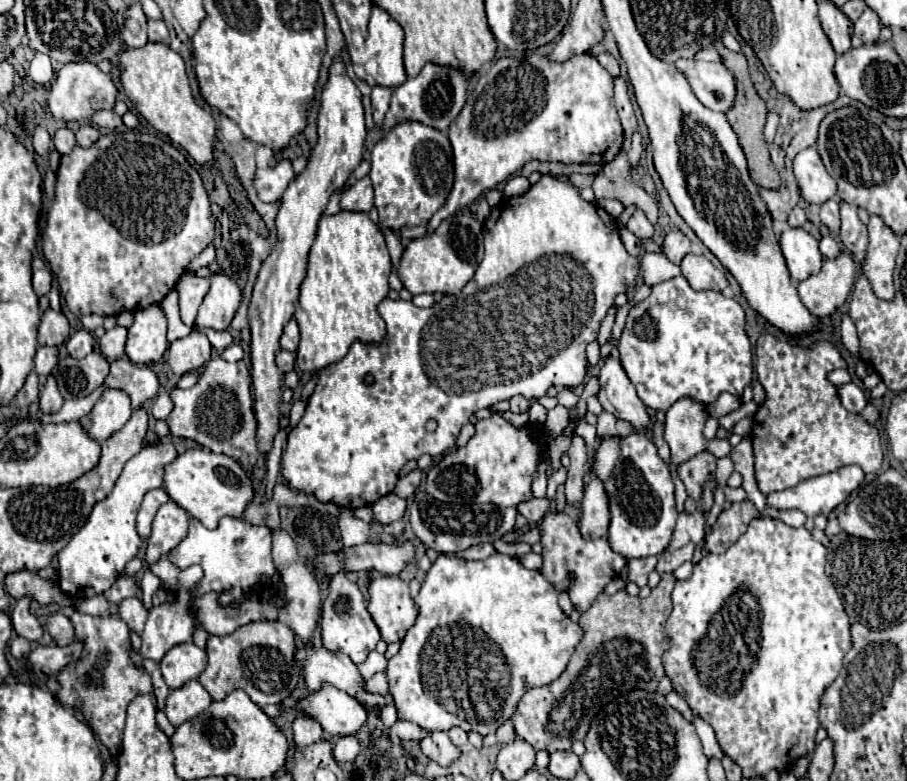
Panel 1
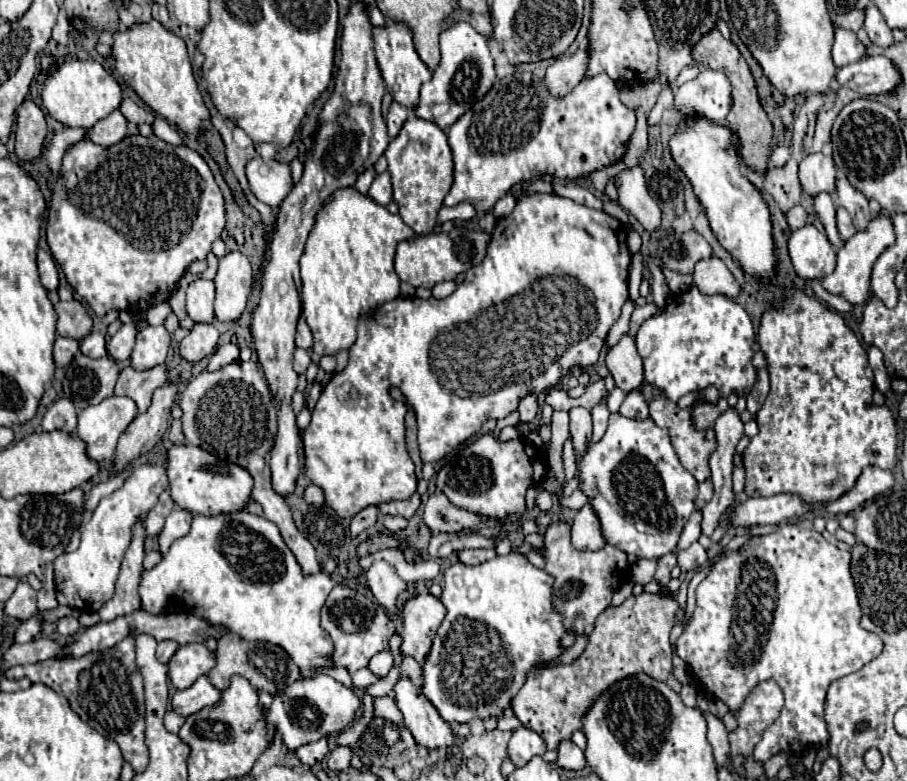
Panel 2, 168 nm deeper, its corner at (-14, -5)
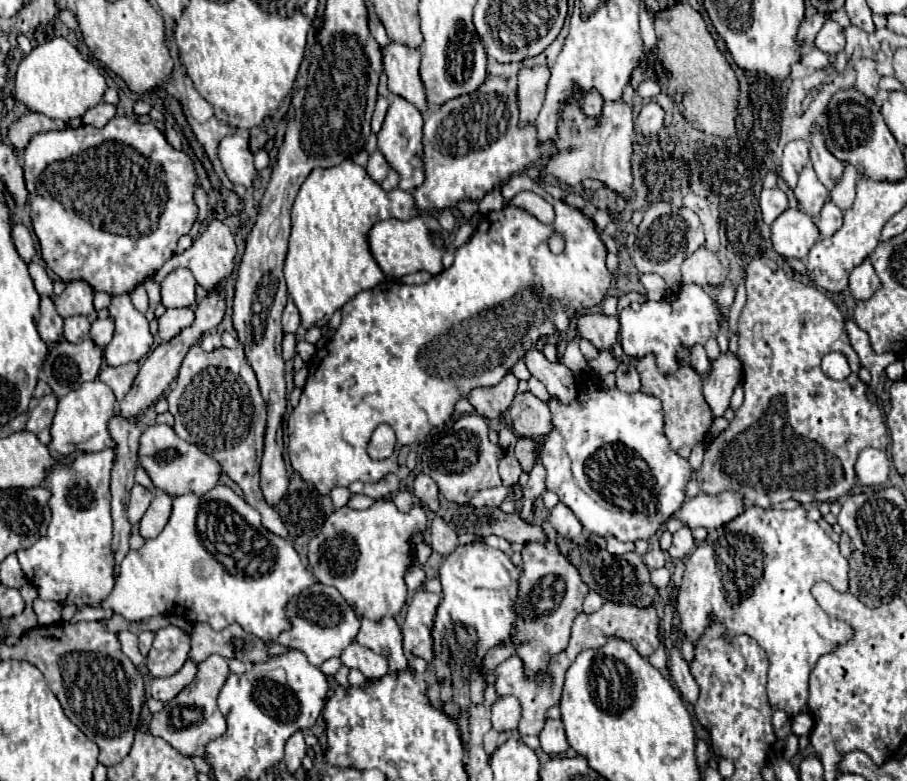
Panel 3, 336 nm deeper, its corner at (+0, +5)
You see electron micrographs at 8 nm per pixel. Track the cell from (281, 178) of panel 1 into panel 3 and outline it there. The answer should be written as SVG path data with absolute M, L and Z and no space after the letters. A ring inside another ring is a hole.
M229 134L221 140L217 150L227 178L235 186L245 186L245 188L251 186L255 176L255 166L253 166L253 154L249 150L249 144L245 144L245 138Z

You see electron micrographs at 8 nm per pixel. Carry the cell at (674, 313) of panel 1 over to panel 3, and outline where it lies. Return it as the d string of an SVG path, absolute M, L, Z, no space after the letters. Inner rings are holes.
M683 284L681 290L665 300L659 302L645 302L641 304L639 310L631 310L631 308L623 308L619 312L619 338L621 338L621 346L623 352L627 356L635 356L641 358L649 352L653 352L657 356L657 364L661 368L661 372L675 372L677 370L677 346L685 344L685 346L695 346L695 344L705 344L709 338L717 336L719 332L719 308L715 304L713 298L709 298L709 294L703 292L701 286L697 284Z

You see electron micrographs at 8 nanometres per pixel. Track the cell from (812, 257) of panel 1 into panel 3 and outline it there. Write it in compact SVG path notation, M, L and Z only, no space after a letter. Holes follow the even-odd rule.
M787 208L771 224L773 248L783 258L805 258L811 246L817 242L817 236L819 230L813 224L811 216L801 210Z

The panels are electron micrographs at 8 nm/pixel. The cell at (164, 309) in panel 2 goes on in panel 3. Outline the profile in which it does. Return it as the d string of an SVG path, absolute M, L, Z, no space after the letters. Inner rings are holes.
M175 268L161 282L161 302L165 308L195 304L195 278L187 268Z

